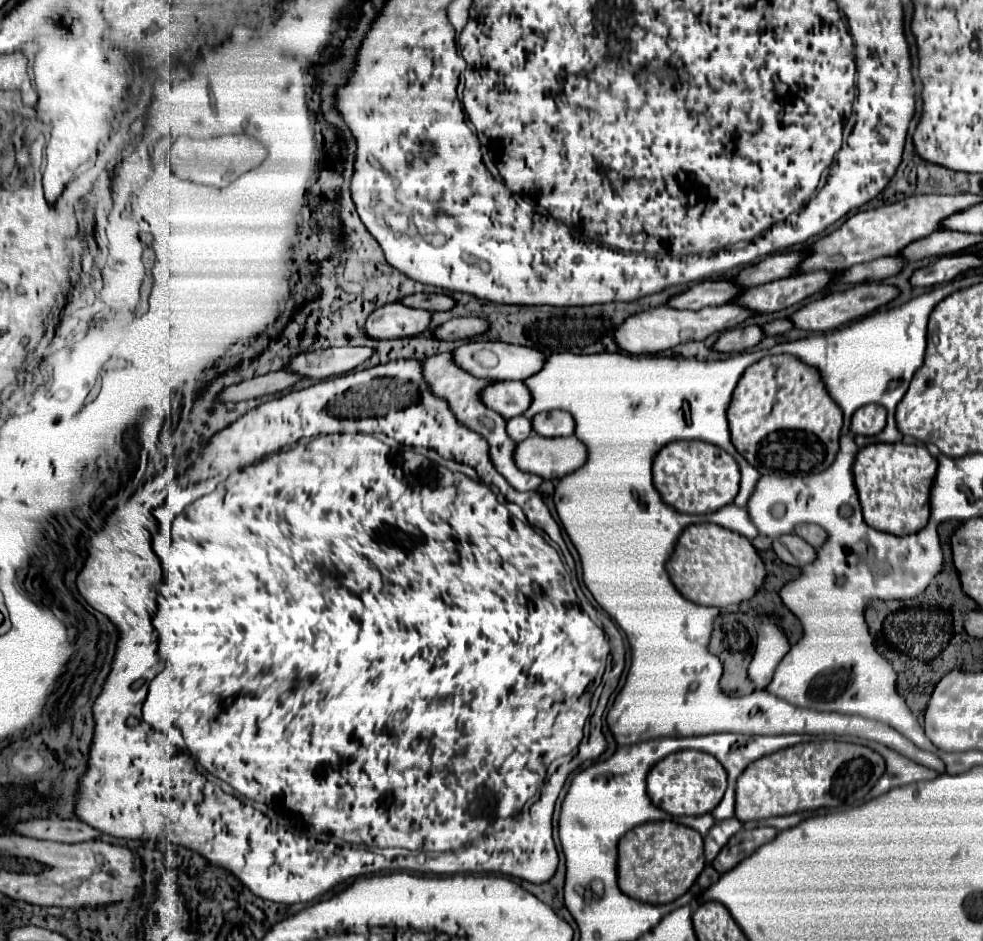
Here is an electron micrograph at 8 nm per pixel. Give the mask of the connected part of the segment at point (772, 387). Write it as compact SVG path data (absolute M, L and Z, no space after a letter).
M789 354L765 356L743 372L727 418L733 446L759 474L817 474L829 468L839 452L841 408L827 394L819 372Z

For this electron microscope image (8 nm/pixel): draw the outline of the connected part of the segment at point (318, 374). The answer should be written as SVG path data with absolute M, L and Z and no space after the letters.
M319 348L311 352L301 352L291 358L285 370L301 374L305 380L325 380L331 376L341 376L357 368L361 362L373 356L373 348Z

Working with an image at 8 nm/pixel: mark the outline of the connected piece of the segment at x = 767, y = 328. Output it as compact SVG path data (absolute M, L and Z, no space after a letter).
M783 318L783 320L773 320L773 322L761 326L763 336L779 336L779 334L783 334L783 332L787 332L787 330L791 330L791 328L793 328L793 324L791 324L787 318Z

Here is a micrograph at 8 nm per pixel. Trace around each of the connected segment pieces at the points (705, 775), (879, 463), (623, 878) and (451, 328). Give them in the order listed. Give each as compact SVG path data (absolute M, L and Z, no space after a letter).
M681 750L659 760L647 774L647 794L653 806L673 816L699 816L711 812L723 798L727 788L727 774L723 766L705 752Z
M869 444L855 456L853 478L859 492L863 520L881 532L907 536L929 522L929 490L937 472L937 460L923 444Z
M671 820L635 826L621 836L617 850L617 884L621 892L647 904L669 904L683 896L705 866L701 834Z
M453 318L433 330L435 340L467 340L473 334L487 330L487 322L481 318Z

